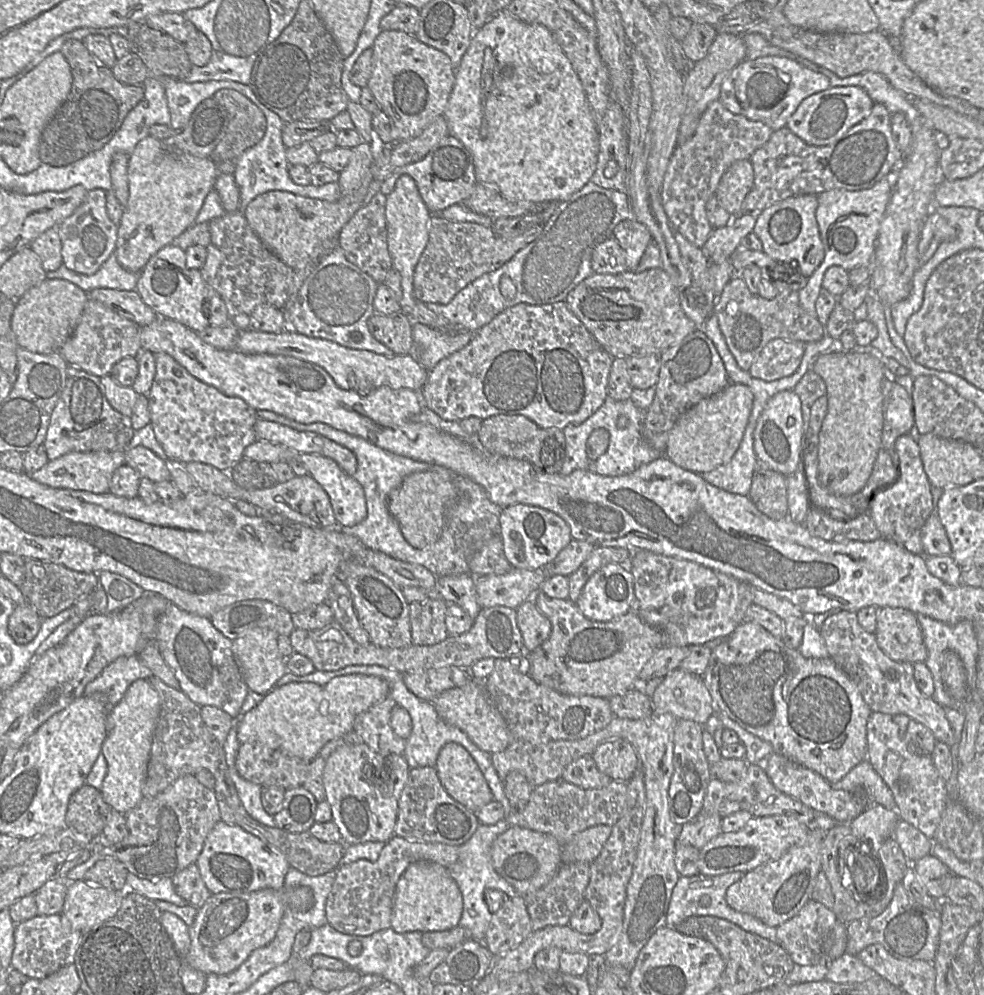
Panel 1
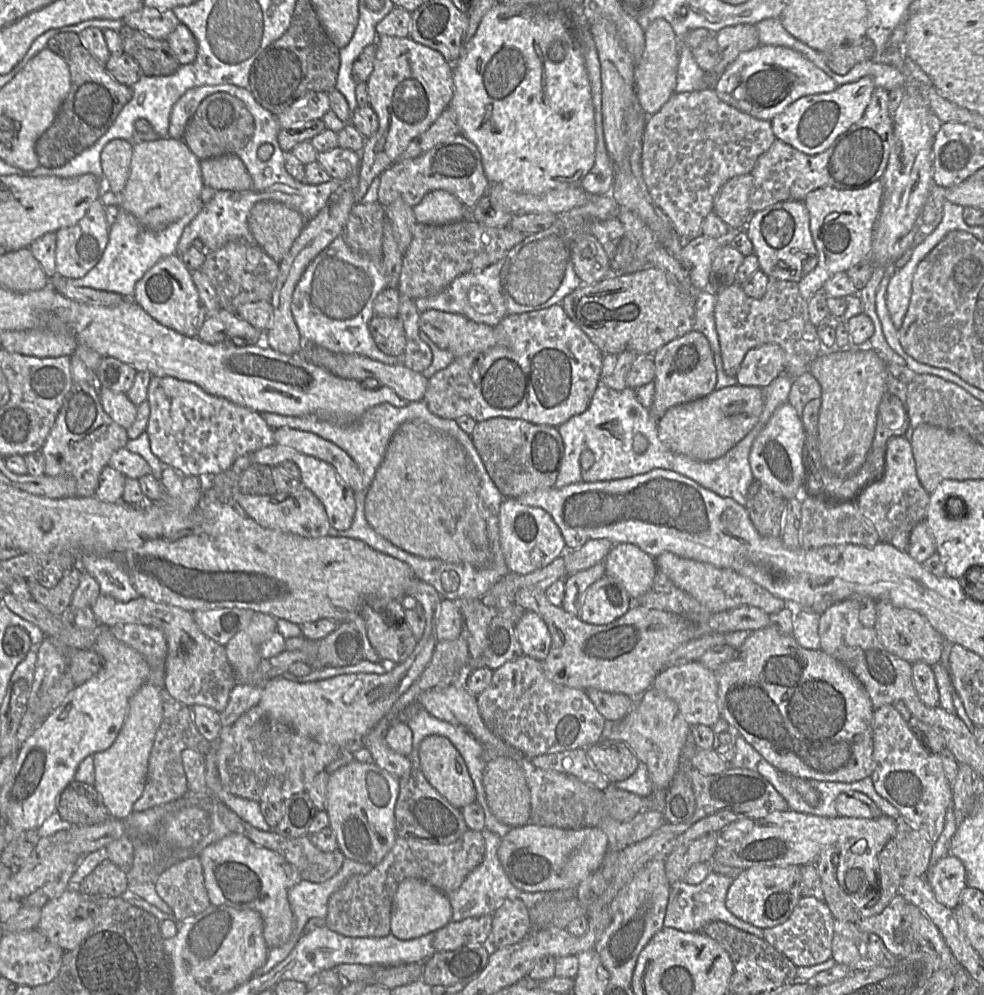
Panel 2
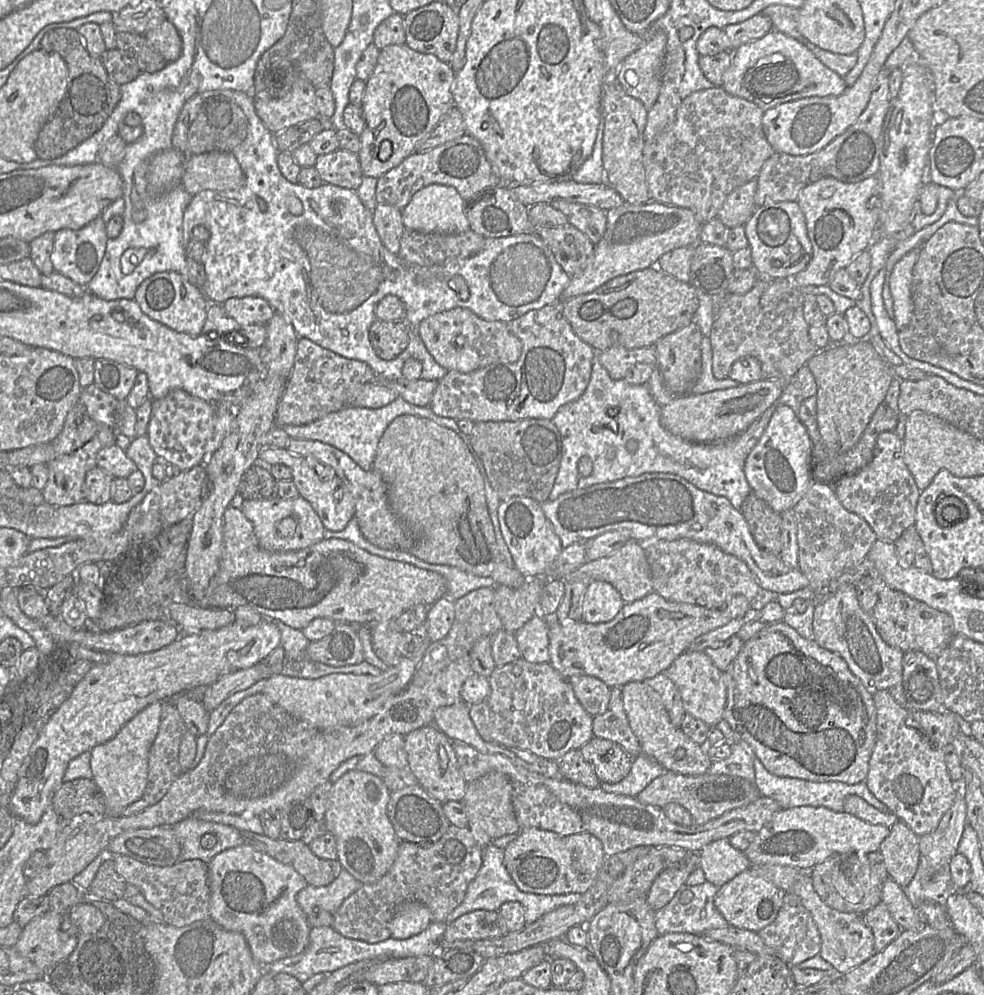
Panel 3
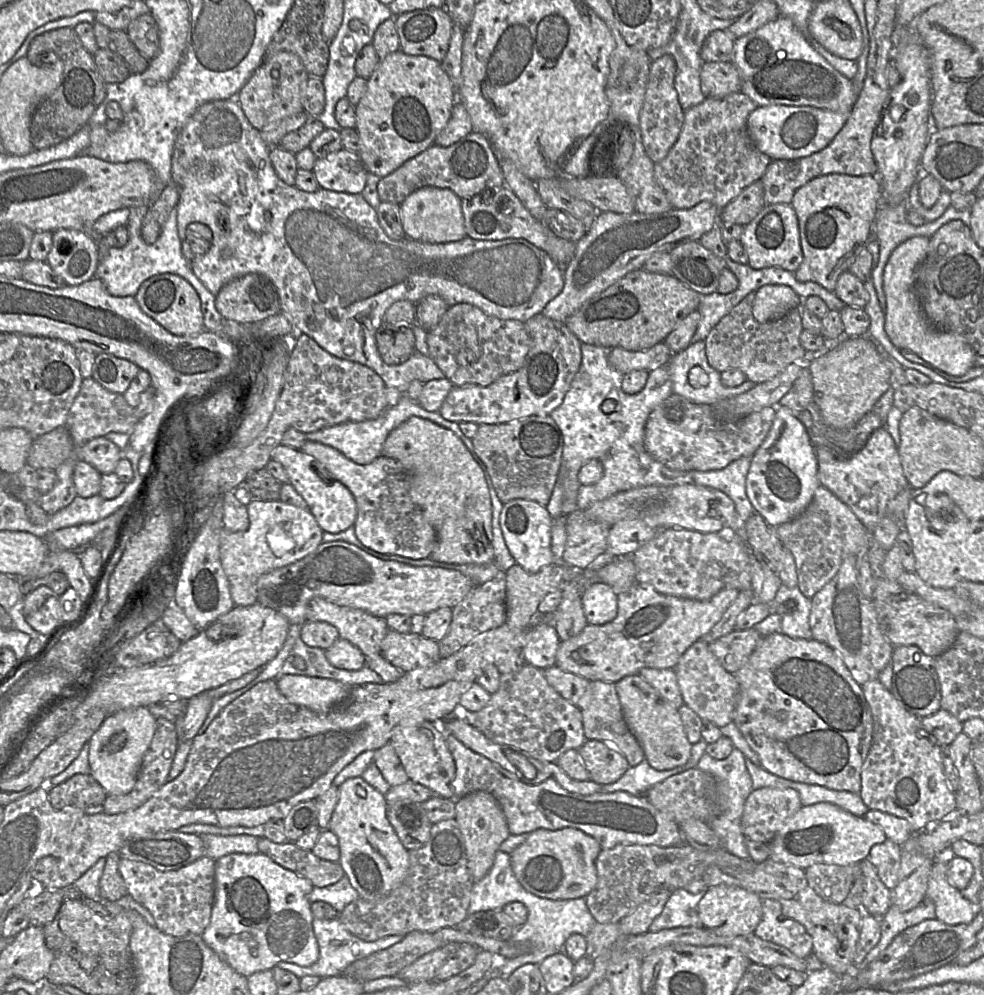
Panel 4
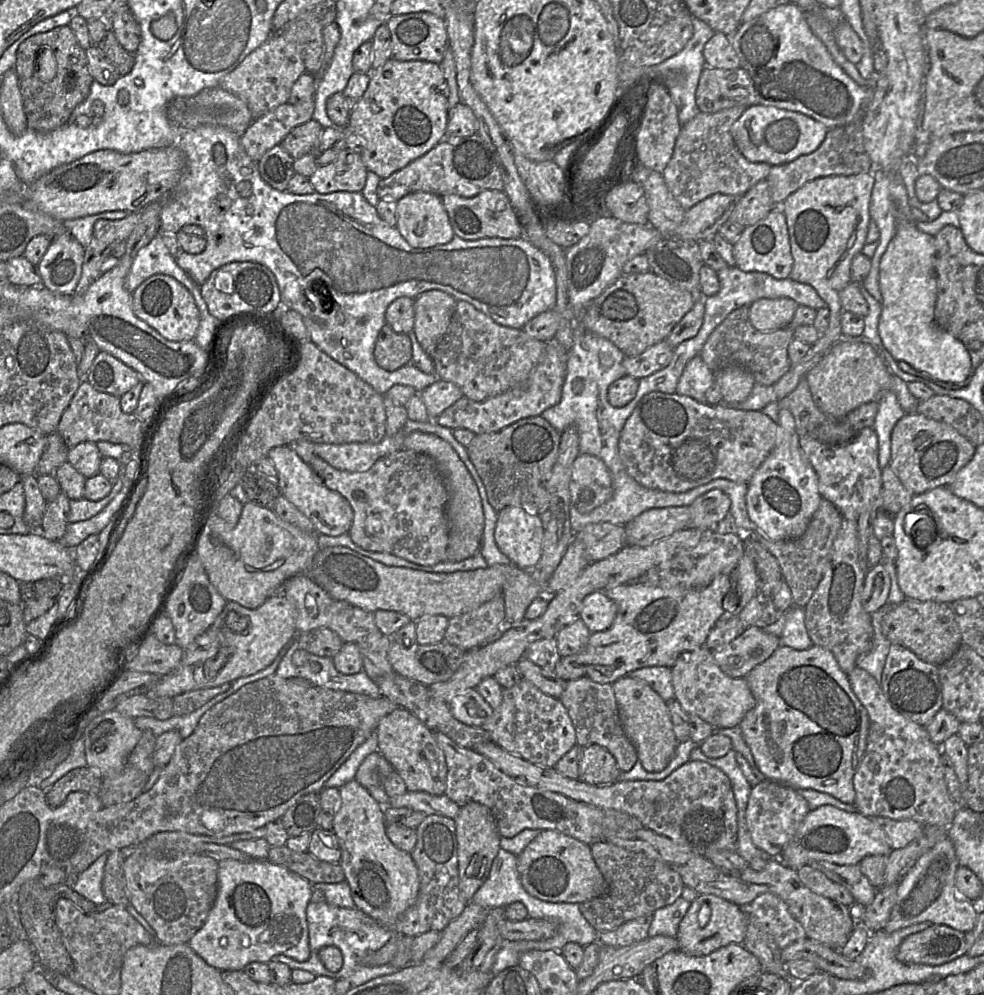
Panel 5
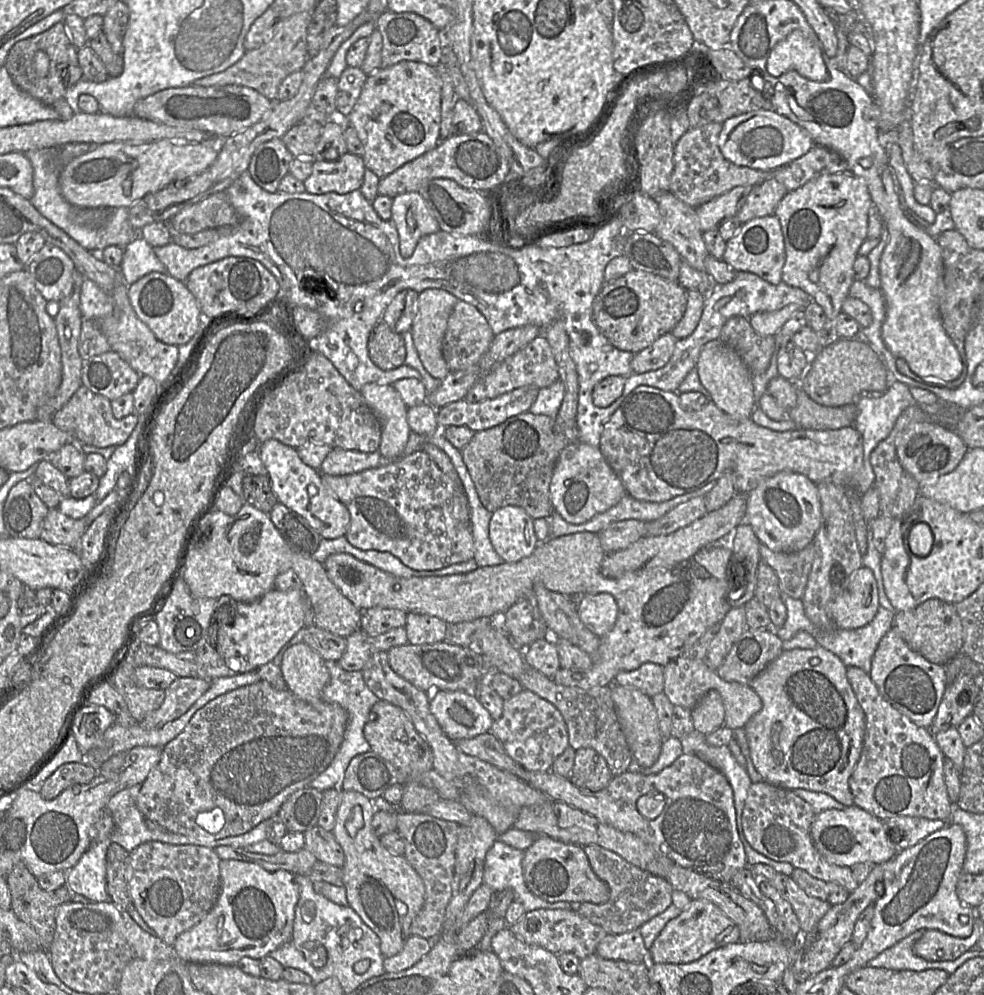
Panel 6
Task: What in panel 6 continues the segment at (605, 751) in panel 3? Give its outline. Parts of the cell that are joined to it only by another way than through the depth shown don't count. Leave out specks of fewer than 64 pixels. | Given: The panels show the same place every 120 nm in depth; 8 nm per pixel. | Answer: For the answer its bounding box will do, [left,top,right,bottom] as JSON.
[569,748,613,792]

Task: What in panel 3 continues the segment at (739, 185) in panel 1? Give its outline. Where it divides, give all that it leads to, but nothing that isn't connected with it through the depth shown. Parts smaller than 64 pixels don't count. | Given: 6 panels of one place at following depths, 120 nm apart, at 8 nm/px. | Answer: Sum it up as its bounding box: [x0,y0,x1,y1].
[717,180,758,229]

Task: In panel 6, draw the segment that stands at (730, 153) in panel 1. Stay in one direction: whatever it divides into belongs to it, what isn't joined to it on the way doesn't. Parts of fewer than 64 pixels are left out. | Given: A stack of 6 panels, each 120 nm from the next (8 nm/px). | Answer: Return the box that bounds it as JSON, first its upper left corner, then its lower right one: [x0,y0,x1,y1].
[669,123,773,208]

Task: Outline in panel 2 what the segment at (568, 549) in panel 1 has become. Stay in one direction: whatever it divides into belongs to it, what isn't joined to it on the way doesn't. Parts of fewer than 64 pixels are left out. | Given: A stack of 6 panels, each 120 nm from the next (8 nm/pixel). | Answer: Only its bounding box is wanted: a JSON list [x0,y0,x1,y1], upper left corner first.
[562,538,614,575]

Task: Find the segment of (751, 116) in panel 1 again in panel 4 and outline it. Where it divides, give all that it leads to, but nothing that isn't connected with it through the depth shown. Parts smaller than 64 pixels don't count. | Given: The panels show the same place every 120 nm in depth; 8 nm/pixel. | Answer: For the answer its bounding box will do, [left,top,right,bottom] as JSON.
[732,16,857,113]

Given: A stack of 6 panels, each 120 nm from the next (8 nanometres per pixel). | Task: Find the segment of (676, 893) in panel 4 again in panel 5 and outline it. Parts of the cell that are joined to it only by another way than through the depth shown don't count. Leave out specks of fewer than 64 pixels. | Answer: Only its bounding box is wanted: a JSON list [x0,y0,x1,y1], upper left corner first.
[648,897,691,937]

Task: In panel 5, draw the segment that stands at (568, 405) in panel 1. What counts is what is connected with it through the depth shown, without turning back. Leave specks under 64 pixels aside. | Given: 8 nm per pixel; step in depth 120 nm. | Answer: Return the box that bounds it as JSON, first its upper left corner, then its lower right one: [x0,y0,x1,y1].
[435,338,569,435]

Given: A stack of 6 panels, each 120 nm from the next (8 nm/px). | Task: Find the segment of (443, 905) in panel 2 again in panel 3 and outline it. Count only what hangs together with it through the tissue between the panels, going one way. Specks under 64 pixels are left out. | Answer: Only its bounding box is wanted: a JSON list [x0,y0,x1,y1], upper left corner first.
[391,901,430,940]

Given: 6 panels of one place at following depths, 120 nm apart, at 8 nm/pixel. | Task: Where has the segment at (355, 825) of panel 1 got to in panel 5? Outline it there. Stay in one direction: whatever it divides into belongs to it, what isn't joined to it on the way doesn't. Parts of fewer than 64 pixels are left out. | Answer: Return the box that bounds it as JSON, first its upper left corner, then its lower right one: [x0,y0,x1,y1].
[332,780,419,930]

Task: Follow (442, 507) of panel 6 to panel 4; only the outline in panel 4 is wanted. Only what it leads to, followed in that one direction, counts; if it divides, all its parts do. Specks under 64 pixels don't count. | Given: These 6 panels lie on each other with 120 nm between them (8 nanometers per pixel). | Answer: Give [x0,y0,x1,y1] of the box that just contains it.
[300,440,437,560]

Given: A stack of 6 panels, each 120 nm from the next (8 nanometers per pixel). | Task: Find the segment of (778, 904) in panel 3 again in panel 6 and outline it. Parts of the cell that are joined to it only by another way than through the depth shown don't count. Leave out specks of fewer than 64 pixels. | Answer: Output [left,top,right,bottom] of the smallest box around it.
[648,899,741,963]

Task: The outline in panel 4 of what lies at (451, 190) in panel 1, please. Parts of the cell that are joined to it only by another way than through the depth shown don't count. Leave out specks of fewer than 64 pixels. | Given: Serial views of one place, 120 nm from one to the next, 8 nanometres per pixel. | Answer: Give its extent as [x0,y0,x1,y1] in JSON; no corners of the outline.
[377,131,505,205]

